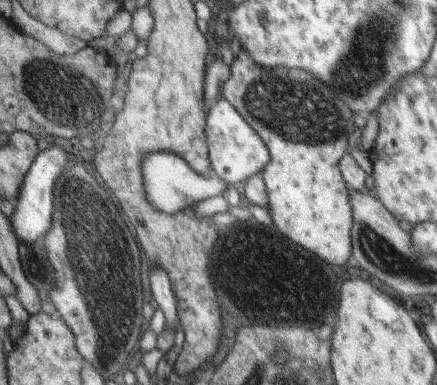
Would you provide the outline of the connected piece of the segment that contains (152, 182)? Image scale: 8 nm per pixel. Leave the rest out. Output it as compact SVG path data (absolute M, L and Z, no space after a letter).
M149 152L141 158L141 180L143 180L143 192L149 206L163 214L175 214L183 212L185 208L191 208L197 202L207 198L219 196L225 192L225 181L215 174L199 175L189 168L186 159L177 156L175 152Z

